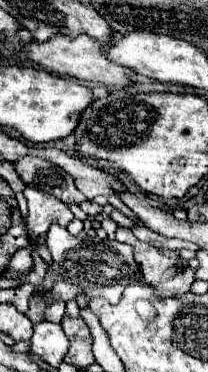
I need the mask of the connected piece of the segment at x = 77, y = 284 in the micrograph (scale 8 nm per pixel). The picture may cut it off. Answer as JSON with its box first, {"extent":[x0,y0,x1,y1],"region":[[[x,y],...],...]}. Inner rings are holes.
{"extent":[27,225,141,323],"region":[[[51,225],[47,233],[47,247],[53,255],[53,265],[47,269],[47,277],[39,293],[39,299],[29,301],[27,317],[33,323],[43,321],[43,311],[47,307],[49,297],[69,301],[69,299],[75,299],[79,293],[85,293],[89,299],[103,297],[109,303],[119,303],[121,293],[129,283],[141,283],[139,267],[133,259],[133,249],[119,241],[109,241],[109,239],[99,241],[97,237],[93,239],[75,237],[65,227]]]}

